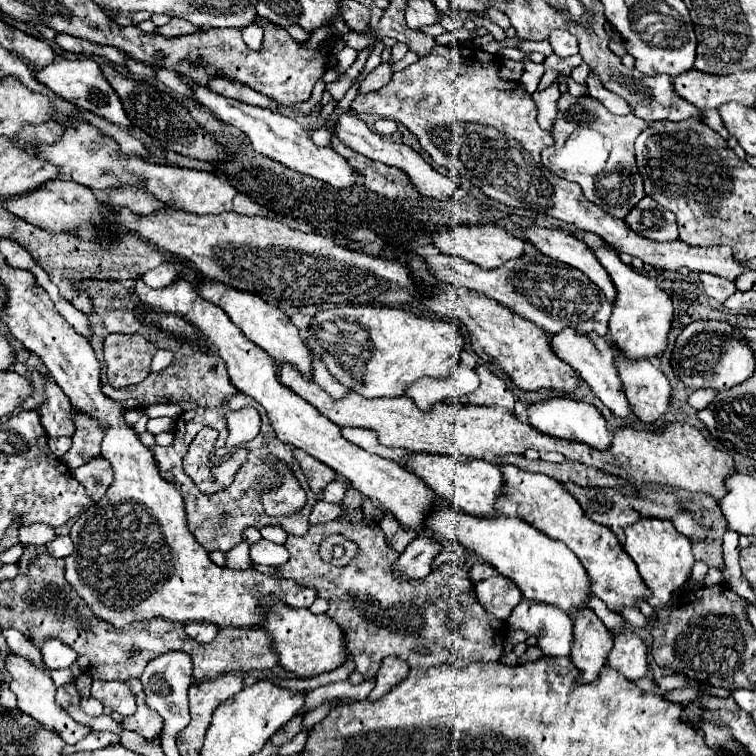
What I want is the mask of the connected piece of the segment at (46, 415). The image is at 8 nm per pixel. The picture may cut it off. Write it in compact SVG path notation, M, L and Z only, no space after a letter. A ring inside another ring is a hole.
M46 378L46 396L48 400L40 406L42 426L48 436L74 436L76 424L72 418L72 404L60 386Z

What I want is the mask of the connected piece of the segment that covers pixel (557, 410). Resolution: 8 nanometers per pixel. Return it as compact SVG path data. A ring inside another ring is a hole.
M572 398L540 400L540 402L526 406L526 418L536 430L542 430L544 434L550 434L554 438L584 442L598 450L602 450L610 444L610 428L606 424L604 416L588 402L580 402L580 400L572 400Z

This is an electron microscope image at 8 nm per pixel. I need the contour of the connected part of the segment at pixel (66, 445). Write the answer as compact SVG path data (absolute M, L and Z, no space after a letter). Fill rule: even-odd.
M48 438L48 446L50 446L50 450L54 450L54 454L58 458L62 458L72 446L72 438Z

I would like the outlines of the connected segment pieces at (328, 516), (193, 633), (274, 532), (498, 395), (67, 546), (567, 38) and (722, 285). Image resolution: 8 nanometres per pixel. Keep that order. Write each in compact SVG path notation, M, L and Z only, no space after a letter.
M316 502L310 514L310 524L326 524L330 520L336 520L342 516L342 506L340 504L326 504L326 502Z
M198 622L198 624L188 624L186 628L186 634L198 642L212 642L212 638L216 636L218 628L214 624L208 624L208 622Z
M264 526L260 532L262 532L262 536L266 540L276 542L276 544L284 544L286 542L286 536L288 536L280 526Z
M476 366L476 374L480 378L480 386L472 394L458 398L460 402L478 406L504 406L508 410L514 410L516 398L498 376L494 376L486 366Z
M58 536L54 542L46 544L46 550L54 558L66 558L66 556L70 556L74 552L74 544L72 544L72 540L68 536Z
M562 28L554 30L548 40L550 40L550 44L552 44L552 48L554 48L554 52L558 56L578 54L578 42L576 42L576 38L568 30L562 30Z
M700 274L700 282L702 282L706 294L720 304L736 292L734 282L726 282L726 278L714 278L712 274Z

